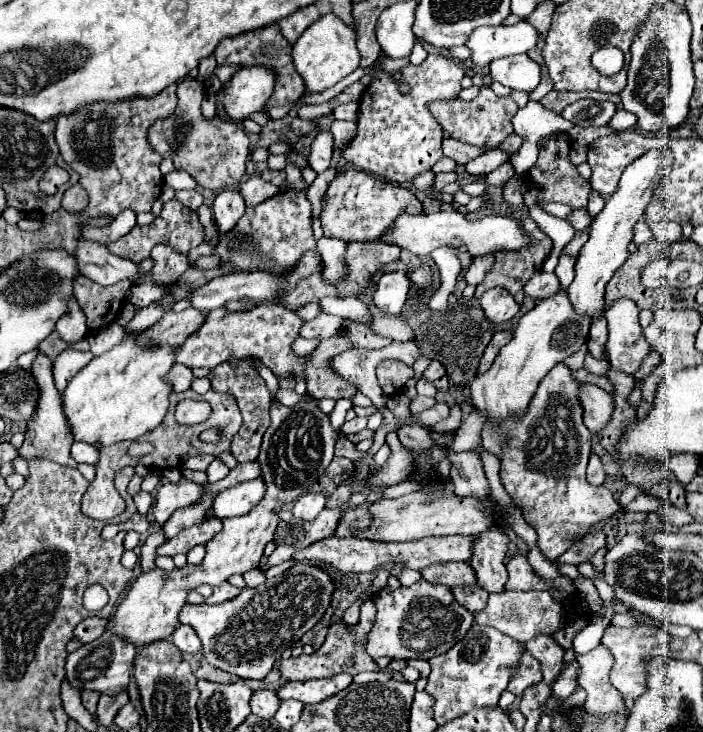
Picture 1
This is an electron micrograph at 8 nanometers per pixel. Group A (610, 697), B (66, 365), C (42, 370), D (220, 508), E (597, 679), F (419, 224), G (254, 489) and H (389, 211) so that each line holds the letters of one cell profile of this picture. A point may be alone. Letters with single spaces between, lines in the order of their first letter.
A E
B
C
D G
F
H

